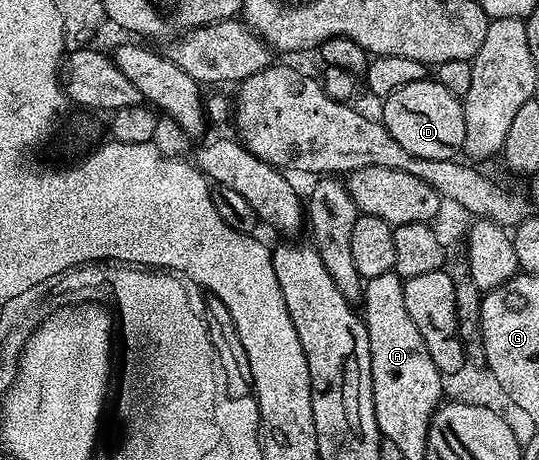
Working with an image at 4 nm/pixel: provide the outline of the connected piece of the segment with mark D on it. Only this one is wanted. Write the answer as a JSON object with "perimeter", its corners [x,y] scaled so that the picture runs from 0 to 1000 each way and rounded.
{"perimeter":[[[787,172],[774,180],[759,180],[737,198],[729,198],[709,222],[711,272],[759,328],[781,346],[833,346],[846,348],[859,333],[863,311],[863,250],[859,224],[844,211],[818,180],[803,172]]]}

